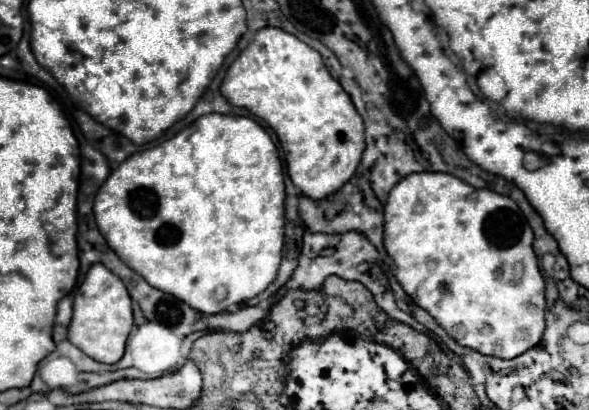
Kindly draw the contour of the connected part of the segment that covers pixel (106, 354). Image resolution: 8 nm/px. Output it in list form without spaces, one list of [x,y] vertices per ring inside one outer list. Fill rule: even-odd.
[[[95,264],[89,268],[83,284],[75,292],[73,304],[73,320],[69,324],[69,340],[85,352],[89,358],[115,364],[123,358],[125,340],[133,328],[133,302],[121,278],[117,278],[103,264]]]

